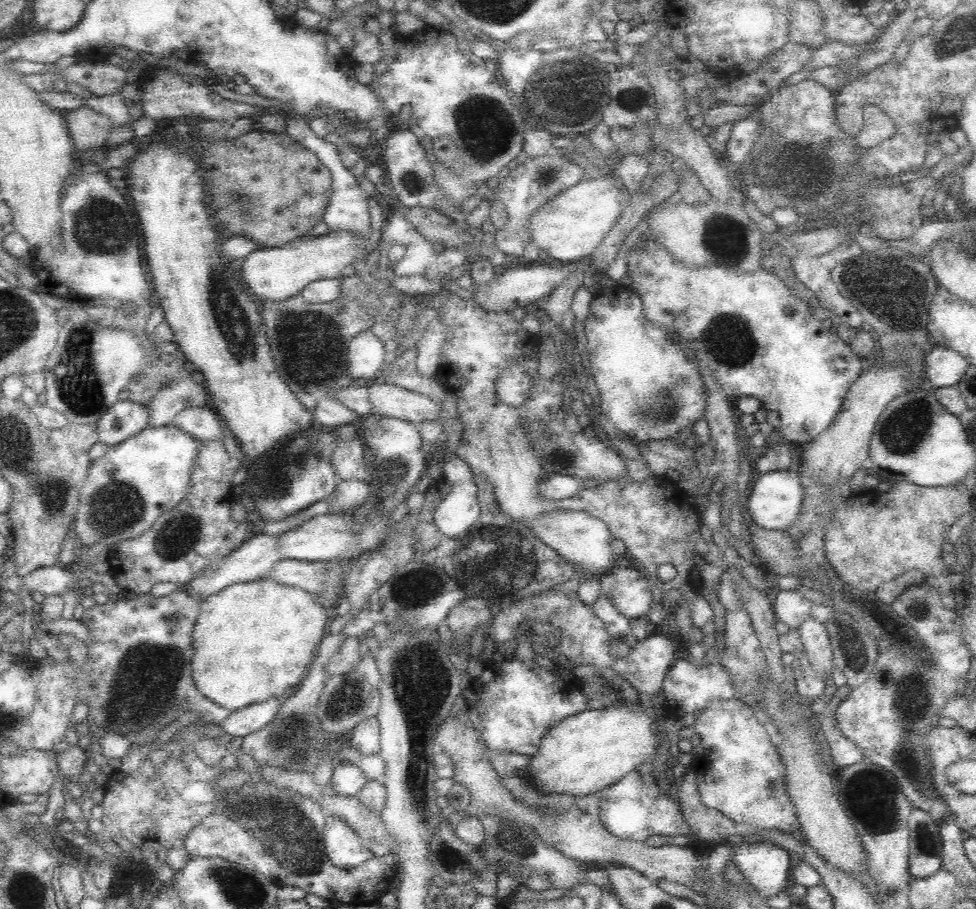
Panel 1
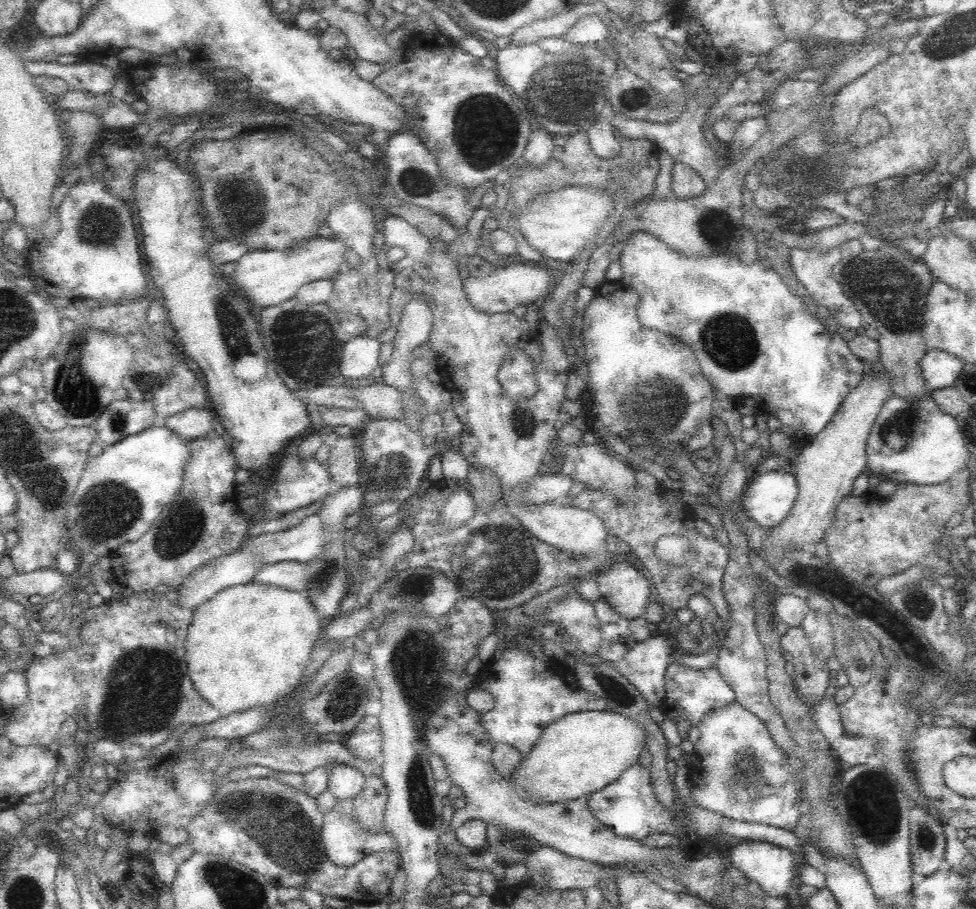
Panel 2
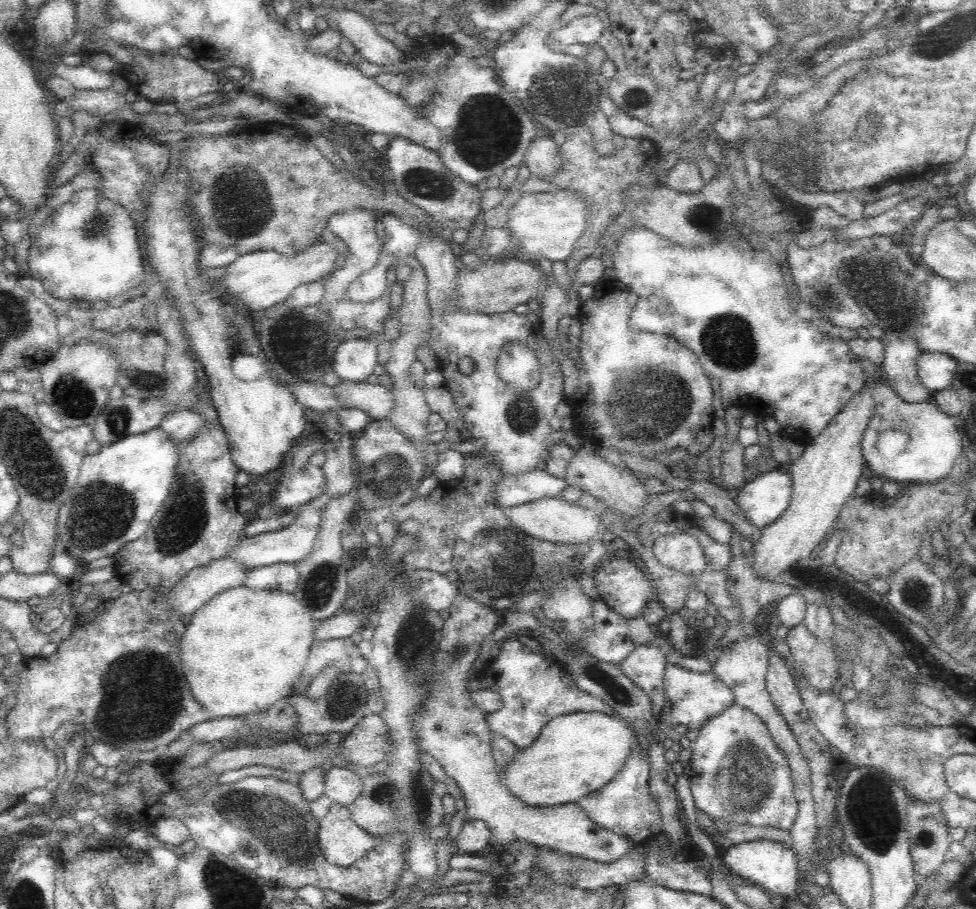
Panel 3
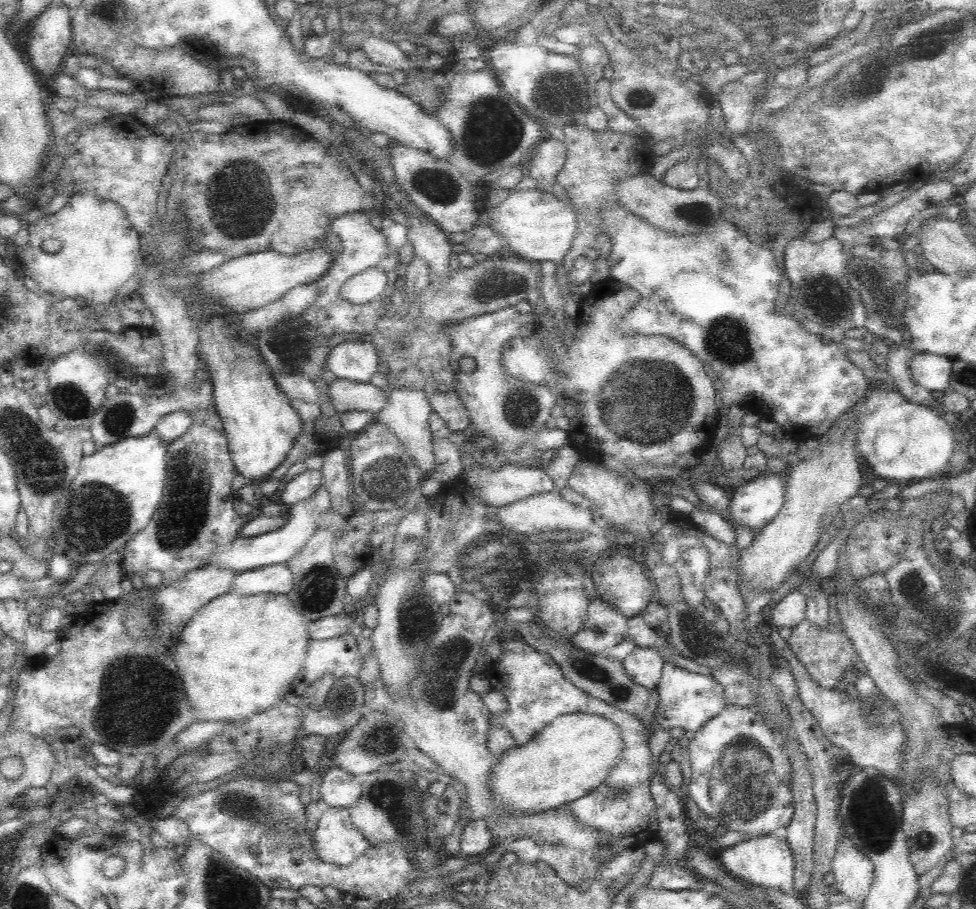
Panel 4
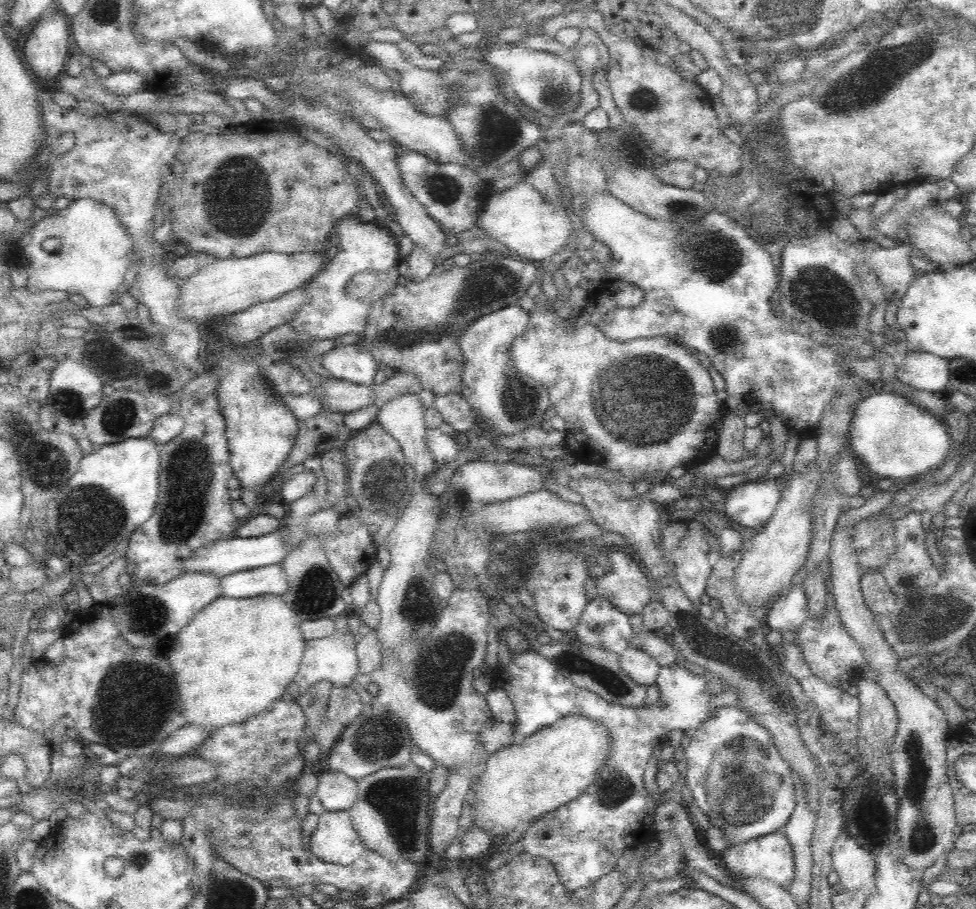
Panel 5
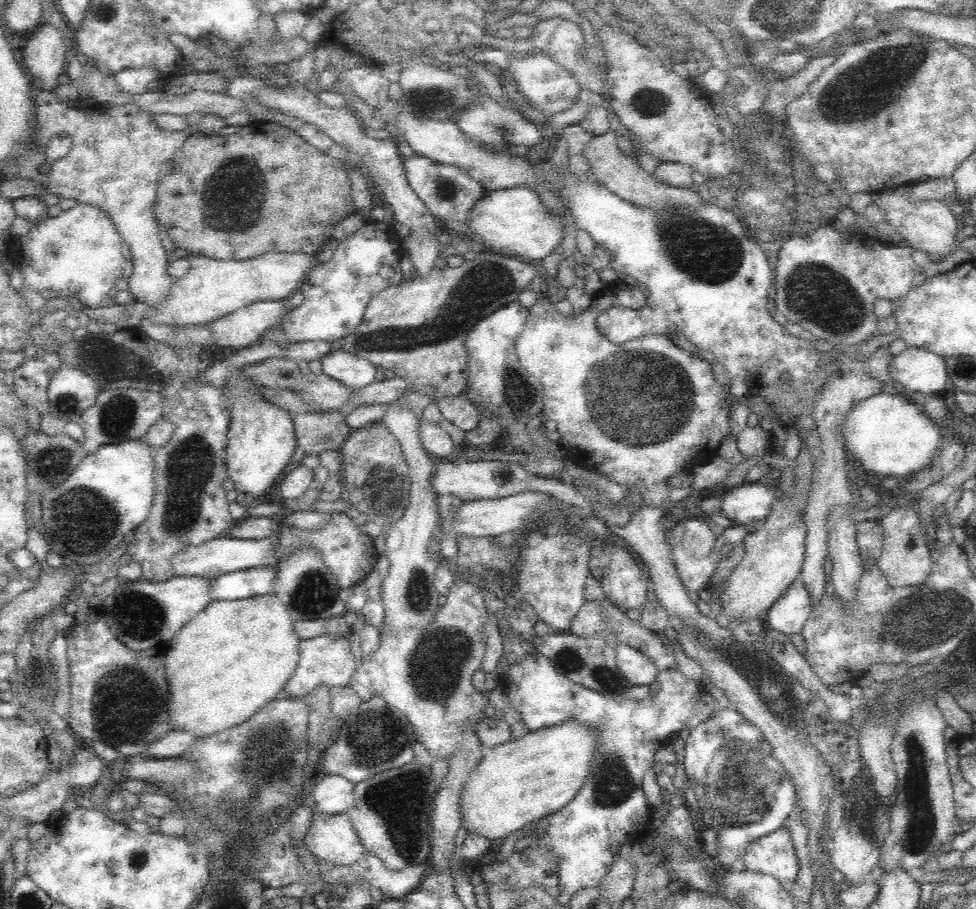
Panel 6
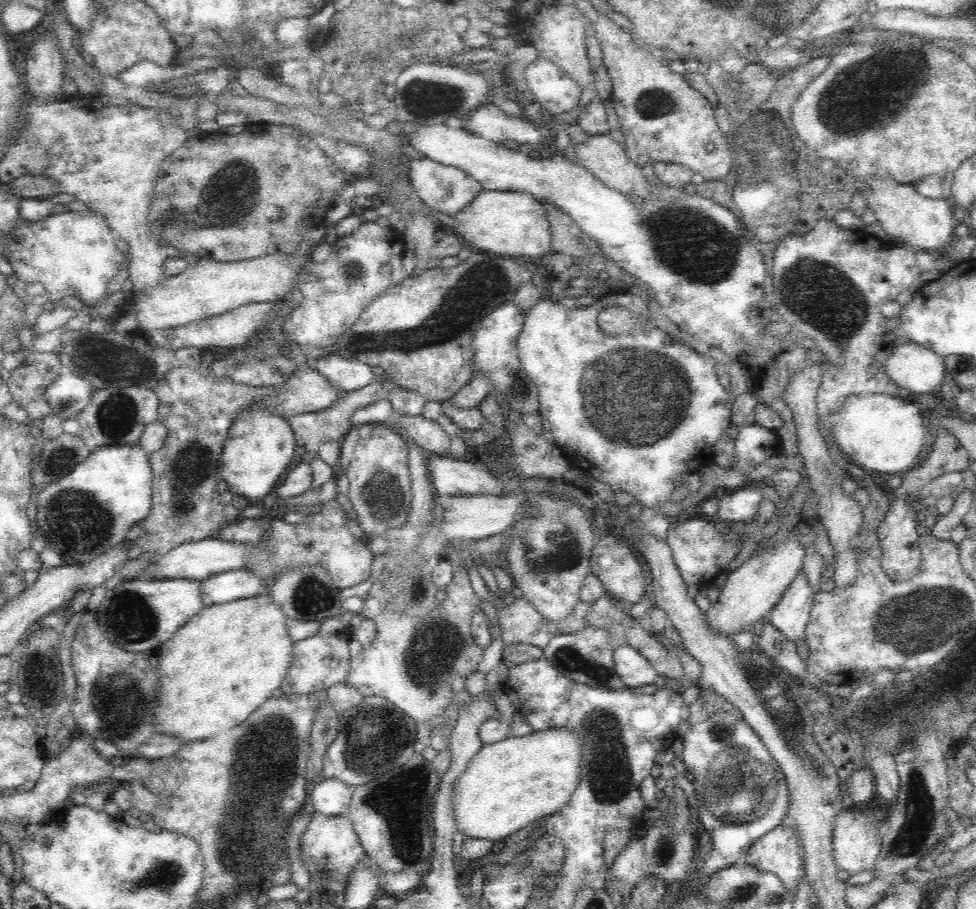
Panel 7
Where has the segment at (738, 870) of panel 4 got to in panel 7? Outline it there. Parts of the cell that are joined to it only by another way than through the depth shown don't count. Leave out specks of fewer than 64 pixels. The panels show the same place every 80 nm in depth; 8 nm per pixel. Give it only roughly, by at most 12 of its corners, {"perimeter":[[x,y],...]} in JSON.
{"perimeter":[[788,819],[754,842],[750,865],[791,892],[805,877],[803,847]]}

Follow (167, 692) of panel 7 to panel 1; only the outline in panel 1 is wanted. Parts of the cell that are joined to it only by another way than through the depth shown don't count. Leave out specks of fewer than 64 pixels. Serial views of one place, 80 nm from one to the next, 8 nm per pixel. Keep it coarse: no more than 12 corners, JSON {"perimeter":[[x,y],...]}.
{"perimeter":[[268,577],[206,597],[198,690],[230,712],[286,697],[328,611]]}

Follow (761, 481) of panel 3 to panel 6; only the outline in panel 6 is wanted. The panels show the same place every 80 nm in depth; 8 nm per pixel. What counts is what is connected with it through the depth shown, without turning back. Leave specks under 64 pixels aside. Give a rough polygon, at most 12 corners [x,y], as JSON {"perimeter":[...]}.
{"perimeter":[[746,480],[724,494],[719,513],[733,524],[768,516],[780,491]]}

